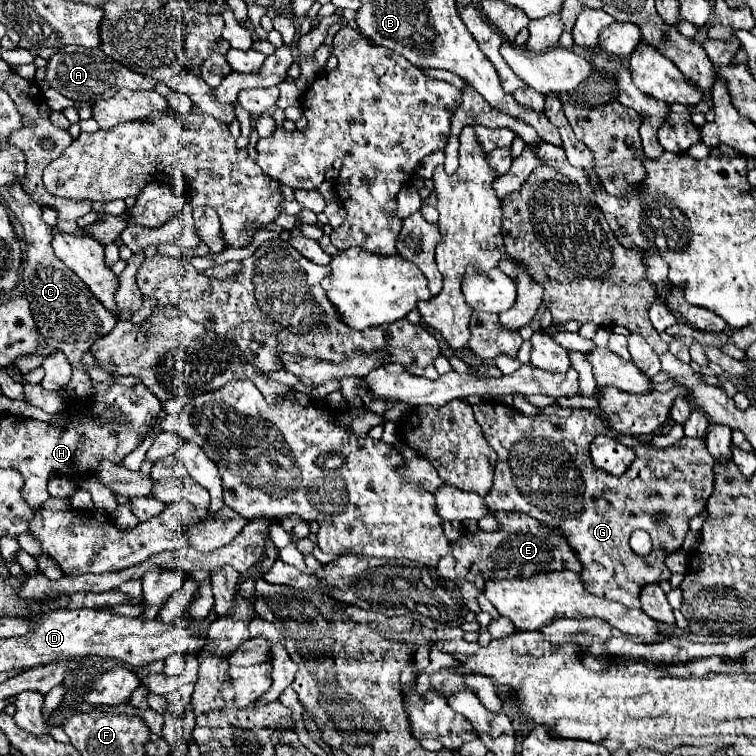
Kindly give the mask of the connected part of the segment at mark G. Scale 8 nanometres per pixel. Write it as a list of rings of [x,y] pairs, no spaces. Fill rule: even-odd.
[[[485,400],[473,406],[473,416],[499,456],[493,488],[485,496],[487,506],[493,512],[531,514],[531,518],[545,526],[557,528],[577,554],[583,566],[579,578],[591,594],[623,602],[627,608],[641,608],[641,588],[671,578],[665,558],[681,548],[689,528],[657,528],[657,516],[647,514],[647,502],[641,502],[641,492],[613,494],[617,492],[613,486],[621,486],[625,478],[597,468],[589,454],[593,438],[603,434],[605,426],[605,420],[597,412],[561,408],[561,414],[557,414],[557,430],[561,430],[561,440],[567,440],[563,448],[565,458],[555,458],[555,404],[545,406],[535,416],[525,416],[511,406]],[[633,530],[645,530],[651,536],[653,552],[649,556],[639,556],[631,550],[629,538]]]

